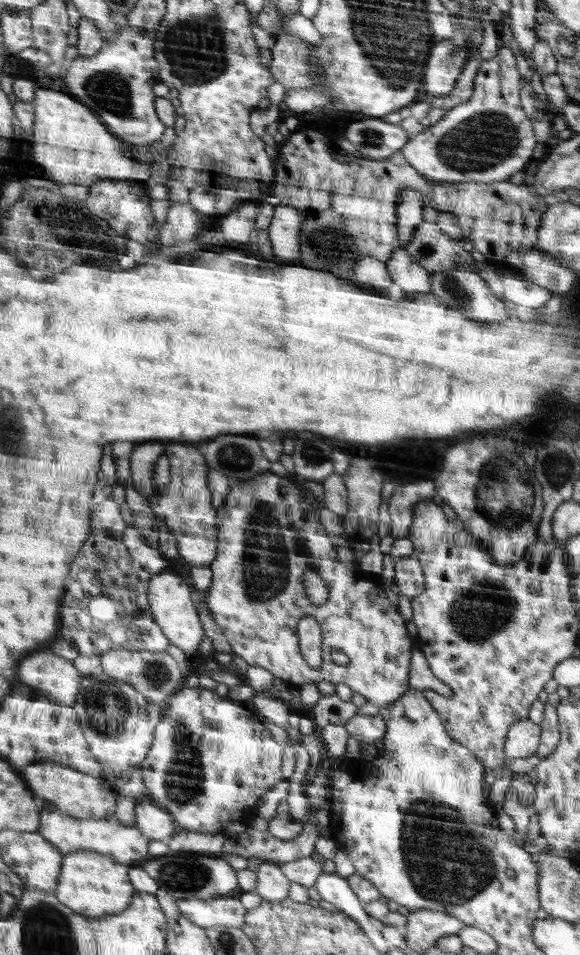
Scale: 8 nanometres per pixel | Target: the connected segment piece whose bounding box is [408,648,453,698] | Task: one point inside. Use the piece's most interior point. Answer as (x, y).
(421, 678)

